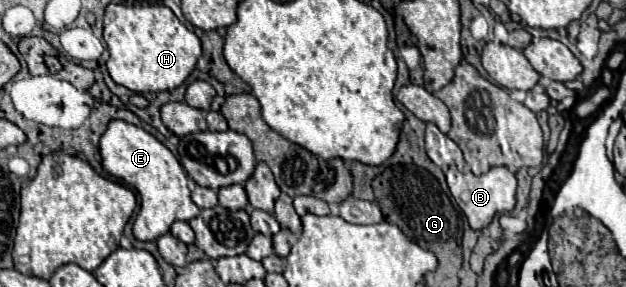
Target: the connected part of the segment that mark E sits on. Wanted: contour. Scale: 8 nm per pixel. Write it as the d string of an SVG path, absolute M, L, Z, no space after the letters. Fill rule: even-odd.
M112 119L100 139L100 153L104 169L124 185L134 187L140 195L140 211L132 227L136 239L156 241L160 235L170 231L170 225L174 221L190 221L200 213L190 197L188 175L184 167L168 147L164 147L142 127L136 127L122 119Z

